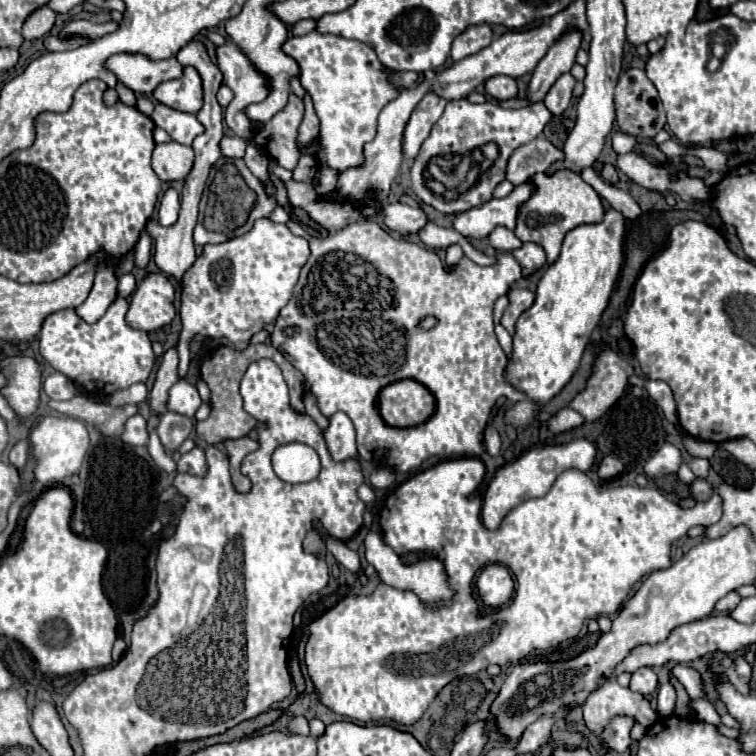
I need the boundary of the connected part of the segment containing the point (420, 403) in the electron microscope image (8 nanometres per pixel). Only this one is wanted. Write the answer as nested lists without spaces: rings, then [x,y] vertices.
[[[412,379],[396,381],[380,393],[380,413],[392,427],[424,423],[434,413],[434,403],[432,393]]]

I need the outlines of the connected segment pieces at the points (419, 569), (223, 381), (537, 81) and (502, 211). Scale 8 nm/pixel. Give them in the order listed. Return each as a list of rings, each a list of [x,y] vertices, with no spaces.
[[[370,531],[368,537],[366,537],[366,561],[378,571],[380,579],[396,589],[410,589],[414,591],[420,599],[428,601],[428,603],[440,603],[440,601],[448,601],[452,597],[452,589],[448,587],[448,581],[446,581],[446,573],[444,573],[444,565],[434,559],[434,557],[428,557],[428,559],[422,559],[414,565],[404,565],[400,561],[400,557],[388,547],[384,545],[382,541],[382,535],[376,533],[376,531]]]
[[[258,343],[258,345],[250,345],[248,349],[244,351],[234,351],[230,347],[218,347],[214,349],[200,365],[200,375],[202,379],[206,381],[206,385],[210,387],[212,391],[212,397],[210,397],[210,417],[206,421],[198,421],[196,423],[196,435],[200,439],[204,439],[208,445],[218,445],[226,439],[240,439],[240,437],[246,437],[250,431],[258,429],[258,421],[254,421],[254,417],[250,417],[250,413],[244,411],[242,407],[242,395],[240,395],[240,381],[242,381],[242,375],[246,373],[248,365],[252,361],[258,361],[262,357],[268,357],[272,361],[278,363],[278,367],[284,371],[284,379],[290,387],[290,407],[292,409],[298,409],[298,413],[306,415],[306,409],[304,409],[304,377],[302,373],[298,373],[298,369],[294,369],[294,365],[290,365],[290,361],[286,361],[286,357],[274,349],[270,343]]]
[[[568,29],[544,55],[544,59],[532,71],[532,81],[528,87],[528,99],[532,103],[542,101],[548,89],[558,81],[560,75],[570,73],[572,65],[576,63],[576,51],[582,43],[580,29]]]
[[[522,183],[518,185],[508,197],[504,199],[492,199],[482,207],[458,213],[452,221],[454,231],[464,235],[466,239],[486,239],[492,229],[496,227],[506,227],[514,229],[518,209],[534,195],[534,183]]]

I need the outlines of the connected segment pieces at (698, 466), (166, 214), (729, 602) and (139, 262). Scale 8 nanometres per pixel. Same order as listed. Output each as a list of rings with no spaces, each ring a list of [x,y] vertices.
[[[690,459],[688,461],[688,465],[690,465],[690,469],[694,471],[694,475],[698,477],[698,479],[706,479],[708,477],[708,471],[710,471],[710,463],[706,461],[706,459]]]
[[[168,189],[160,201],[160,209],[158,209],[158,221],[164,227],[174,225],[174,221],[178,219],[178,211],[180,211],[180,197],[174,189]]]
[[[732,591],[732,593],[728,593],[728,595],[724,595],[718,603],[716,603],[716,611],[722,611],[722,613],[730,613],[736,605],[740,603],[740,597]]]
[[[146,233],[140,235],[140,241],[134,247],[134,265],[138,269],[146,269],[150,261],[150,237]]]

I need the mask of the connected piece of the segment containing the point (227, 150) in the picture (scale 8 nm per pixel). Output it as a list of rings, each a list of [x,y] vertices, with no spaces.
[[[226,135],[220,143],[220,149],[224,153],[224,157],[230,157],[230,159],[242,159],[244,157],[244,151],[246,151],[246,141],[242,137],[232,137],[232,135]]]

